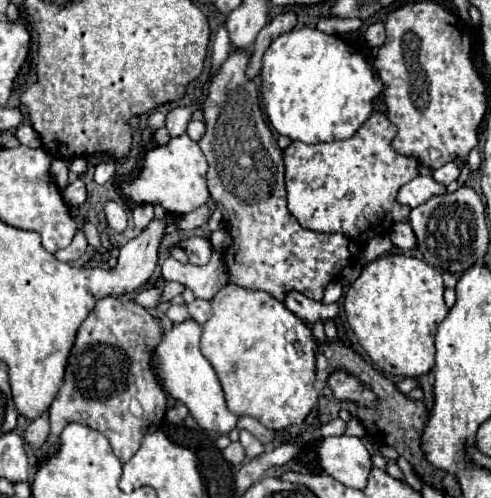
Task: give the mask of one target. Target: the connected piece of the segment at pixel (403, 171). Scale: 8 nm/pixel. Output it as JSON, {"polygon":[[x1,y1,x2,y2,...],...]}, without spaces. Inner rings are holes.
{"polygon":[[373,111,353,139,315,145,291,141,283,151,285,187,289,211,299,225,323,233,339,231,357,245,365,245,375,235,387,233,395,223,407,221,411,209,399,205,395,197,401,185,419,175,419,161,403,157,389,147,395,133,397,127,383,113],[347,193,353,193,353,197,347,199]]}

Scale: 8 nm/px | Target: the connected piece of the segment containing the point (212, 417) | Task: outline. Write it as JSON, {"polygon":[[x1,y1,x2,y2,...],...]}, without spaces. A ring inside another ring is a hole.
{"polygon":[[185,321,165,331,163,341,155,347,157,375,165,391,173,399,187,405,191,417,199,423,199,427,203,427,205,431,215,431,215,433,229,433,237,427,239,417,227,409,223,389,217,381,215,369,199,351,199,337,201,337,201,325,195,321]]}

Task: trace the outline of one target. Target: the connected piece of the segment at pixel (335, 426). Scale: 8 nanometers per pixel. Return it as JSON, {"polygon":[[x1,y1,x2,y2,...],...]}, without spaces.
{"polygon":[[335,419,335,421,329,421,327,425,321,427,321,435,323,437,333,437,333,435,343,435,345,433,346,423,343,419]]}

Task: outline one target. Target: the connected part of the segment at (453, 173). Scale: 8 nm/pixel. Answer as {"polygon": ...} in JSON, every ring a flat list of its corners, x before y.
{"polygon":[[445,163,443,167,433,171,433,179,437,179,437,183,445,183,447,185,447,183,455,181,459,177,459,173,461,173,461,169,455,163]]}

